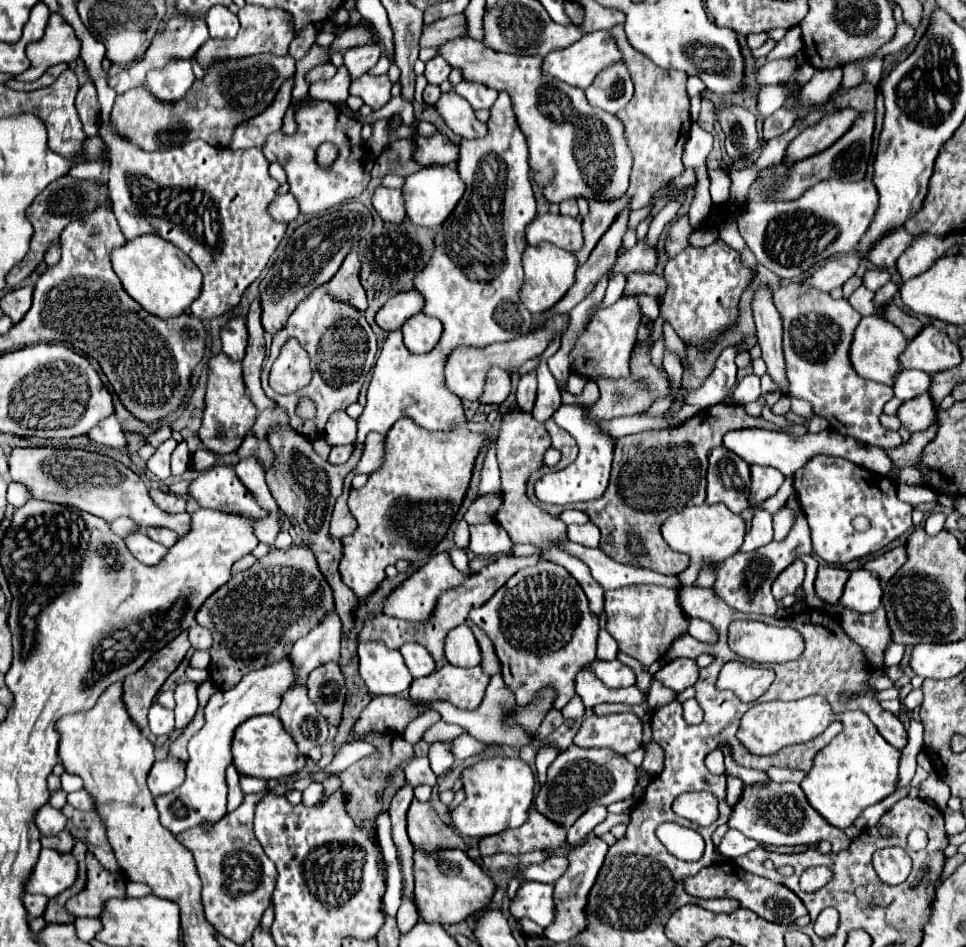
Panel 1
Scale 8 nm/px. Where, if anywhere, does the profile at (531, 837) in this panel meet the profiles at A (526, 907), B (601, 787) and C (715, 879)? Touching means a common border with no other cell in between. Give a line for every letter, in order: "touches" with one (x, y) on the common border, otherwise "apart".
A: apart
B: touches (549, 818)
C: apart

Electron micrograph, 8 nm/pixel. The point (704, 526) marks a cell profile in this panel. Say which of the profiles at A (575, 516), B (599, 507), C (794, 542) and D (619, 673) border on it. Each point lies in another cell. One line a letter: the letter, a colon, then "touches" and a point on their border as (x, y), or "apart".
A: apart
B: touches (670, 545)
C: touches (727, 558)
D: apart

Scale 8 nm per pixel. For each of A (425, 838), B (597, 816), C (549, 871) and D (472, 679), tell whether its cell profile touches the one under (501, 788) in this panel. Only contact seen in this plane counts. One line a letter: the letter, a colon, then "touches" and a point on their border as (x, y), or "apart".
A: touches (454, 829)
B: apart
C: apart
D: apart

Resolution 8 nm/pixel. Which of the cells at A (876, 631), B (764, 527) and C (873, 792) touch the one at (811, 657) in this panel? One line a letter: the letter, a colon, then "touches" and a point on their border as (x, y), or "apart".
A: touches (853, 641)
B: apart
C: touches (873, 725)

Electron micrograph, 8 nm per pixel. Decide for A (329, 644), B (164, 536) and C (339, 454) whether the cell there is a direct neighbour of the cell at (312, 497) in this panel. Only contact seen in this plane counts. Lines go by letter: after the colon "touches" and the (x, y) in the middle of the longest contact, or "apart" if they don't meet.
A: touches (340, 619)
B: apart
C: touches (342, 463)

